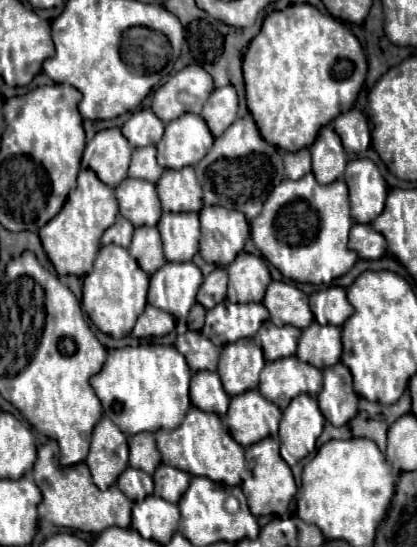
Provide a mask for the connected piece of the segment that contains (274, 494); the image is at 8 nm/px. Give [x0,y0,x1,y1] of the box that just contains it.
[227,437,297,517]

